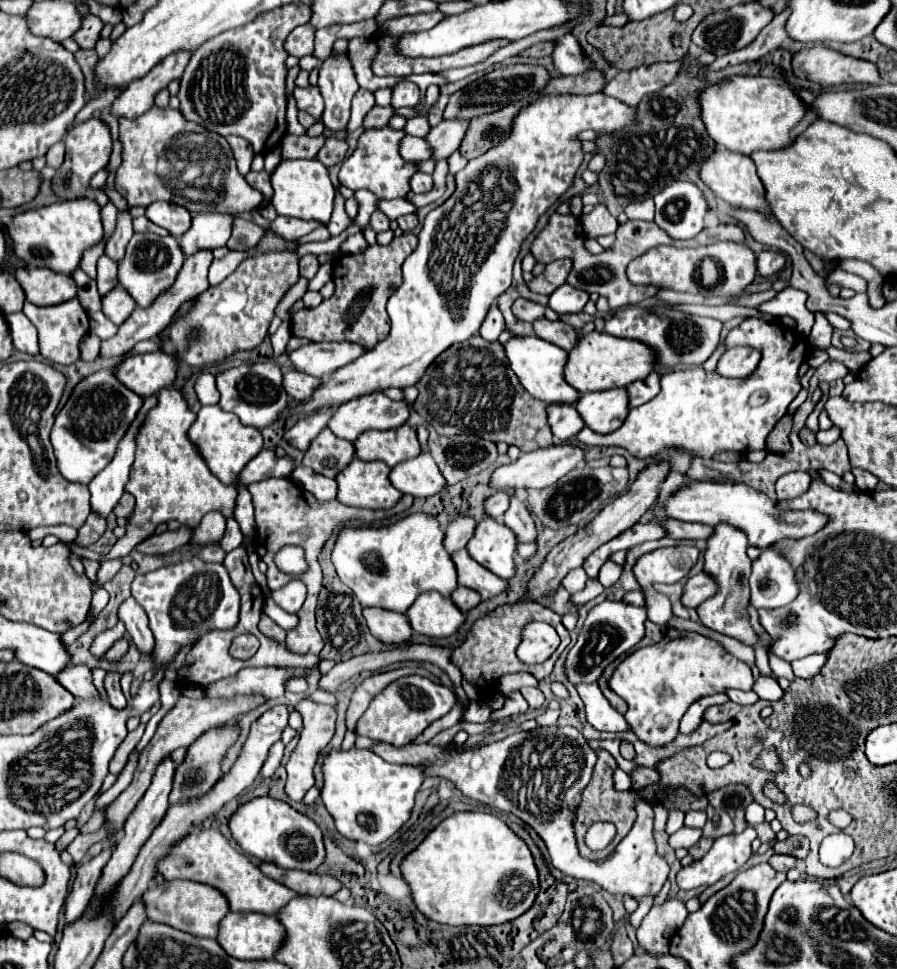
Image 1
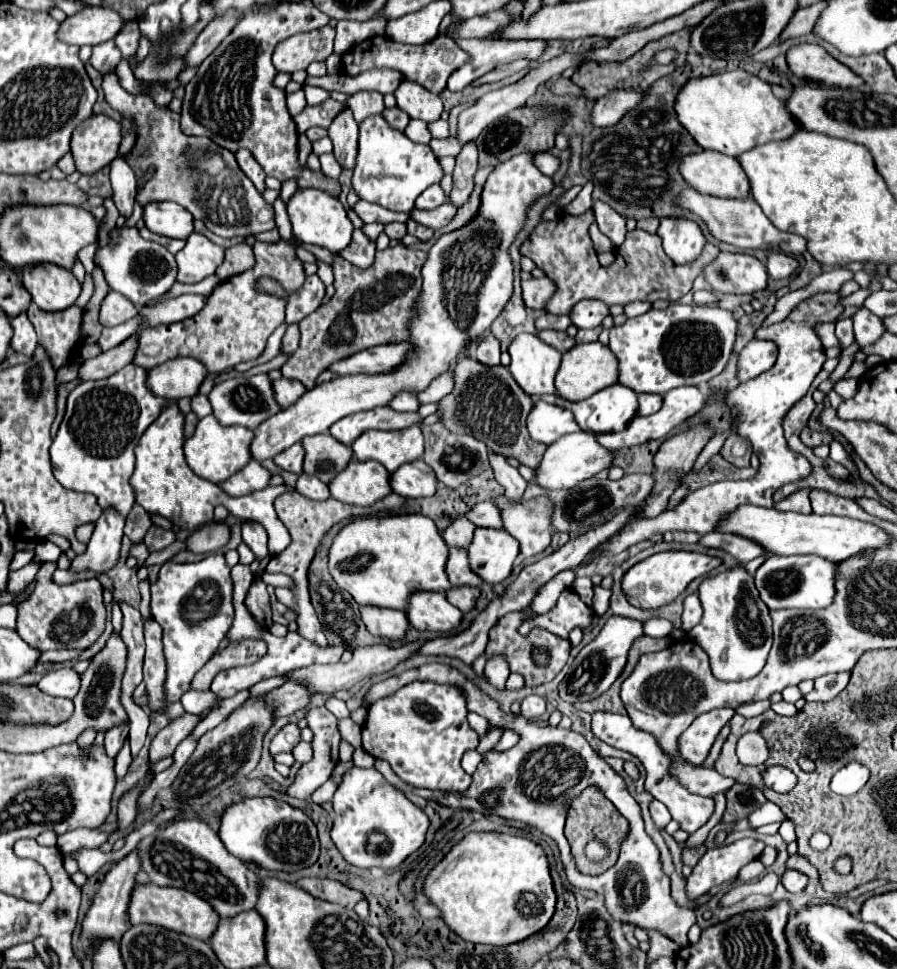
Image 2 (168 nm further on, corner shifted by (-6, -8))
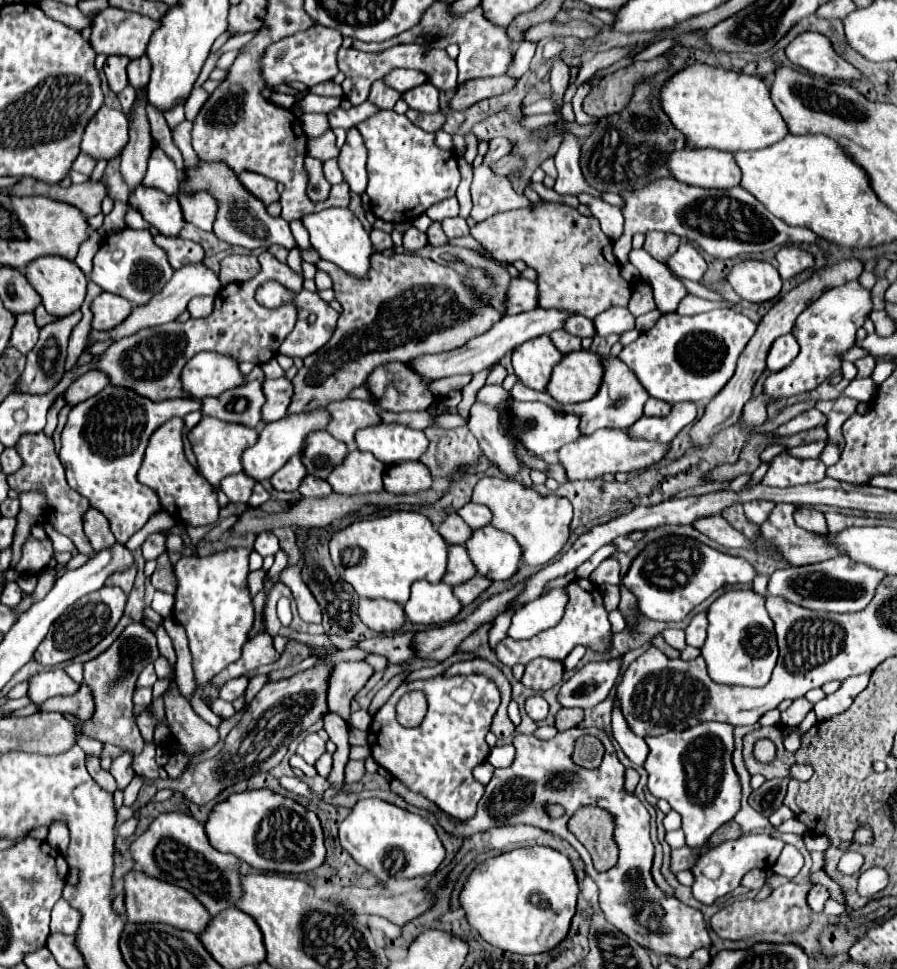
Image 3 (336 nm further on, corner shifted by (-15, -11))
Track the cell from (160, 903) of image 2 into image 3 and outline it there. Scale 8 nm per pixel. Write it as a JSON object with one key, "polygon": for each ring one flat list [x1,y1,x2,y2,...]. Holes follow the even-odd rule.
{"polygon":[[132,869,124,875,124,905,130,923,168,923,172,927,192,931,198,935,206,929,206,923,210,921,208,911,202,905,198,905,192,893,172,883,164,883,156,877,146,877,146,873,138,869]]}

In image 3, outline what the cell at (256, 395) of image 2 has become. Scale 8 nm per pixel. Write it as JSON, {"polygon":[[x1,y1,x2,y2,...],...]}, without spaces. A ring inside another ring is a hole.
{"polygon":[[248,381,236,389,224,391,218,397,204,397,200,411,208,417,258,427,262,405,264,395,260,389,260,381]]}

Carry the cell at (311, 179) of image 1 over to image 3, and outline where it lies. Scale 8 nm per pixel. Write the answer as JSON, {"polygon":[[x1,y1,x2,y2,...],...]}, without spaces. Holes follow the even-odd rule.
{"polygon":[[346,207,346,209,324,209,320,213,312,213,304,217,304,227,310,233,310,243,318,251,318,255,326,261,332,261,340,269,344,269,348,275,366,279,370,271,370,257,374,253,374,245,370,241,368,231,362,227,360,219]]}

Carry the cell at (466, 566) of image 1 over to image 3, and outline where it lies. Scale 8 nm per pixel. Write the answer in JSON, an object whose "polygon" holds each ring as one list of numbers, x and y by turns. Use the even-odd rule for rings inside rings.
{"polygon":[[450,545,448,547,448,569,442,581,454,587,454,585,468,581,468,577,474,577,474,575,476,575,476,567,472,565,464,545]]}

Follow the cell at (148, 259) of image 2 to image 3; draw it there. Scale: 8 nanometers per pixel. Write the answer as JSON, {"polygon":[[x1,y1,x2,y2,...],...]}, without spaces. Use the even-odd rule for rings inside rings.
{"polygon":[[122,229,110,233,102,247,94,257,94,269,90,273,90,281,94,281,102,291,110,291,128,299,134,307,148,303,160,289,170,281,172,269,168,263,168,255,154,243,150,231,142,229]]}

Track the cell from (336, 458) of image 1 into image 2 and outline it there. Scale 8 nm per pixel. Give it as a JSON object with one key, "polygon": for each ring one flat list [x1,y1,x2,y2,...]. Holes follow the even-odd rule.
{"polygon":[[329,432,303,438,303,446,305,446,303,472,317,476,325,484,329,484,339,472,343,472,353,458,353,450,347,448,345,444,339,444,335,438,331,438]]}

